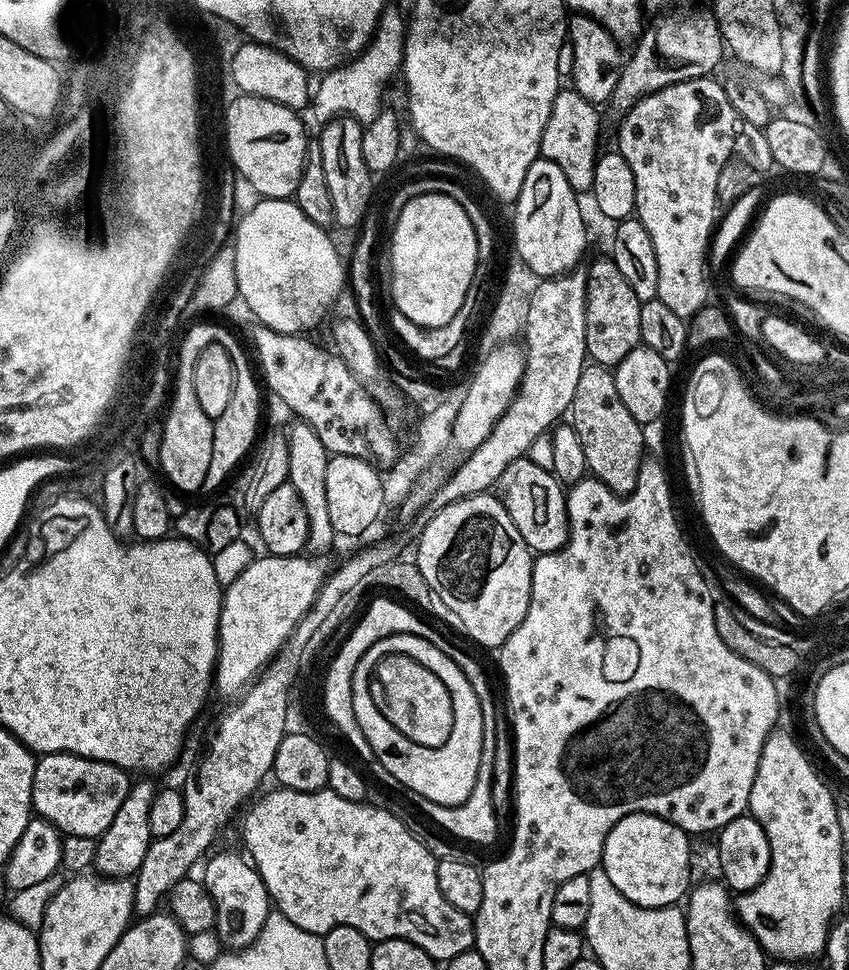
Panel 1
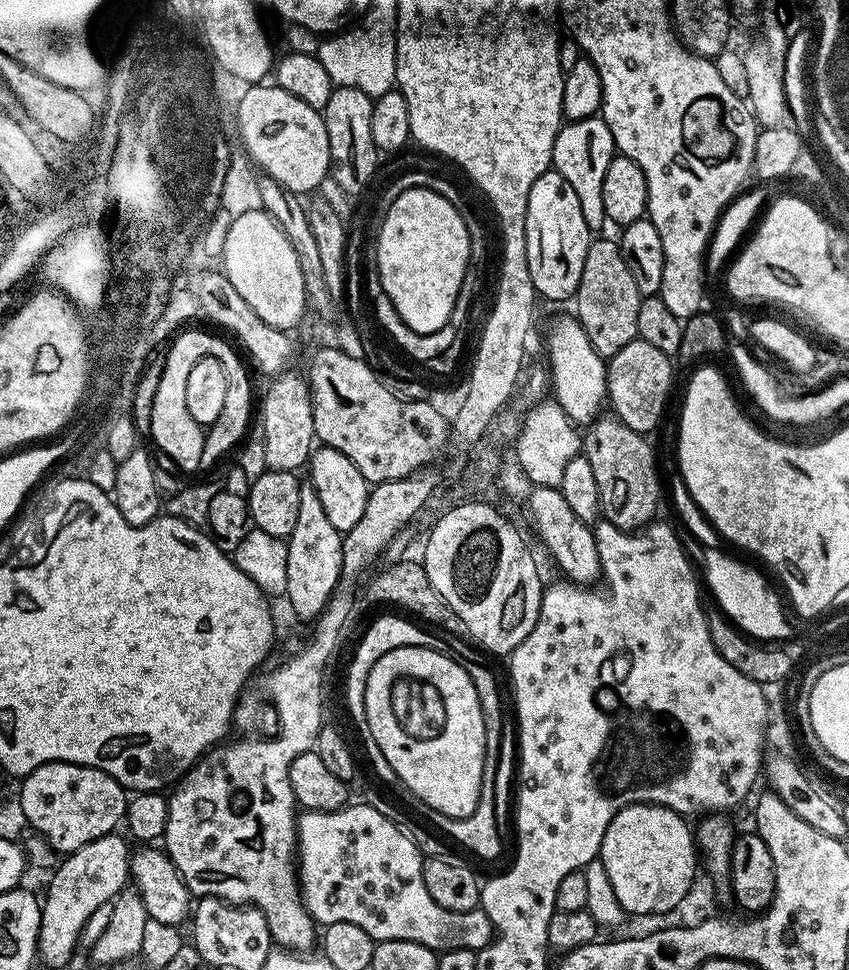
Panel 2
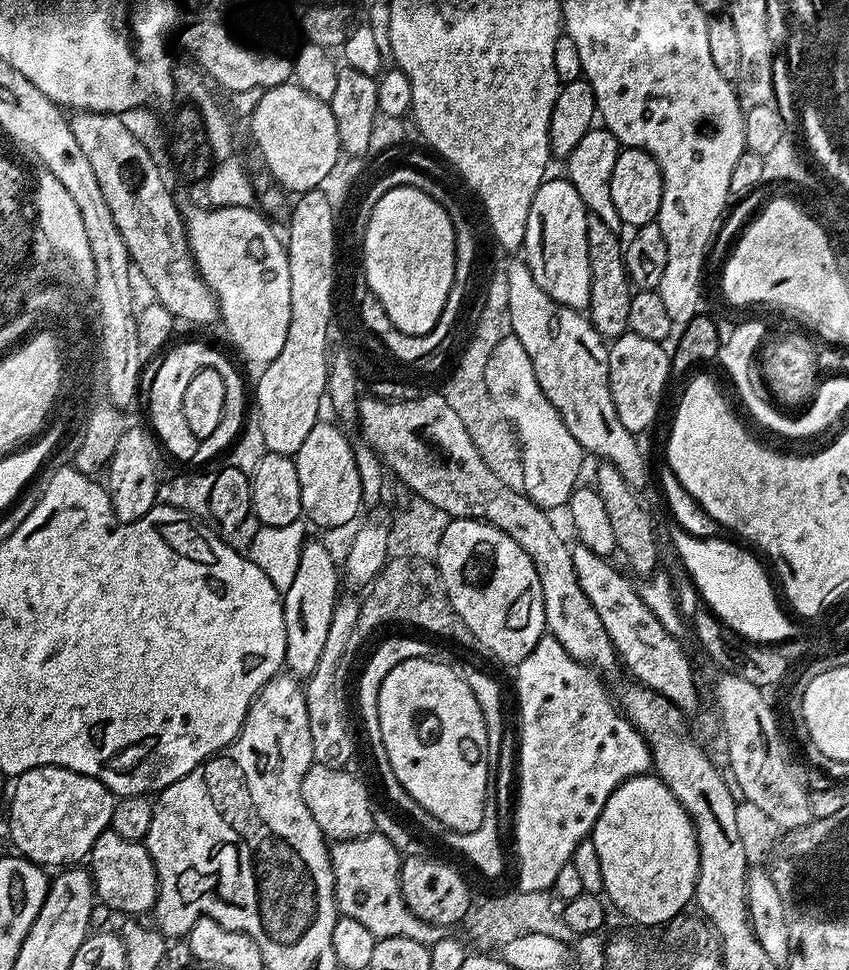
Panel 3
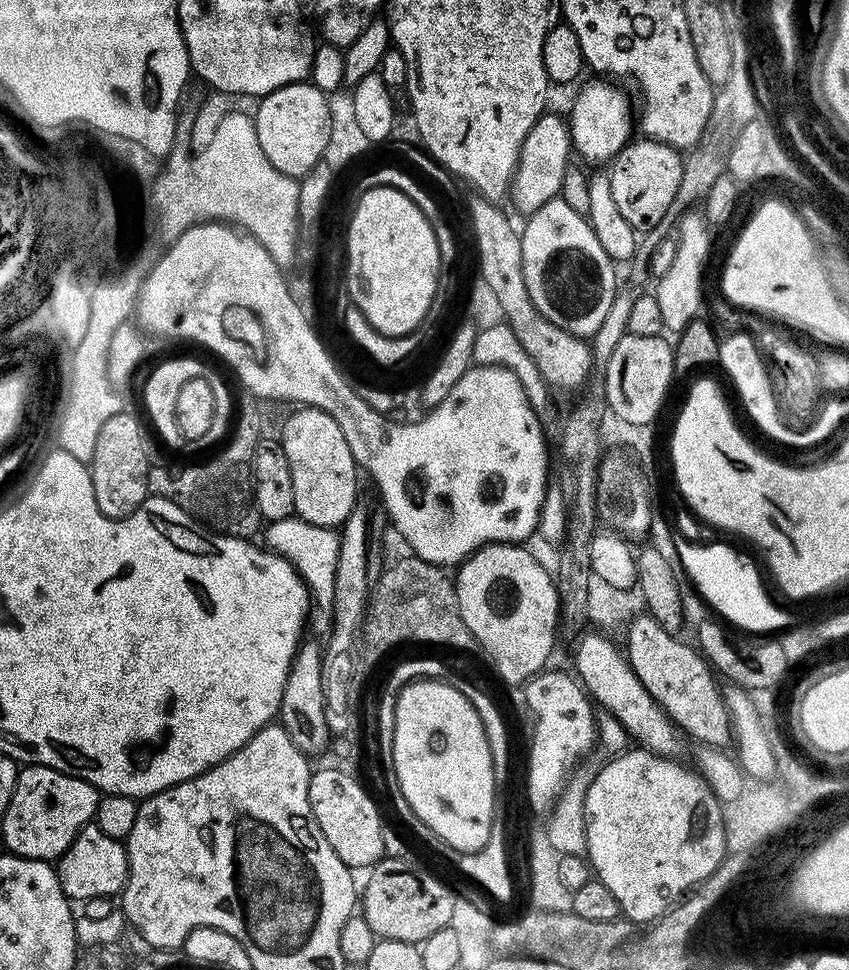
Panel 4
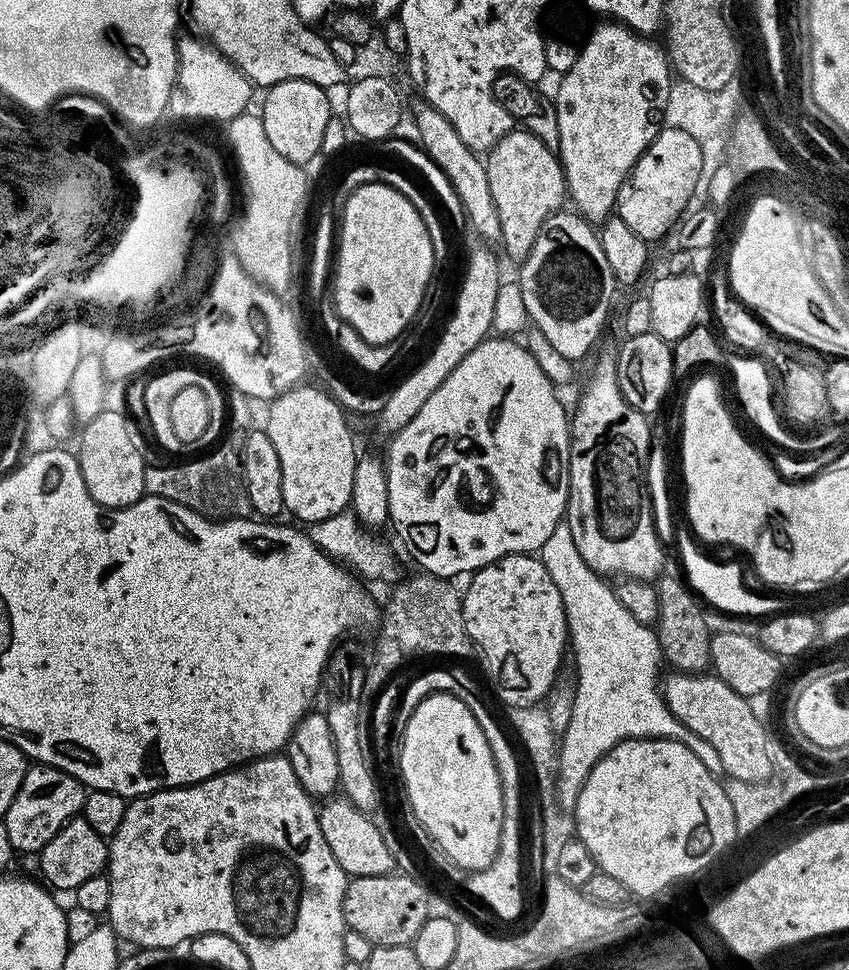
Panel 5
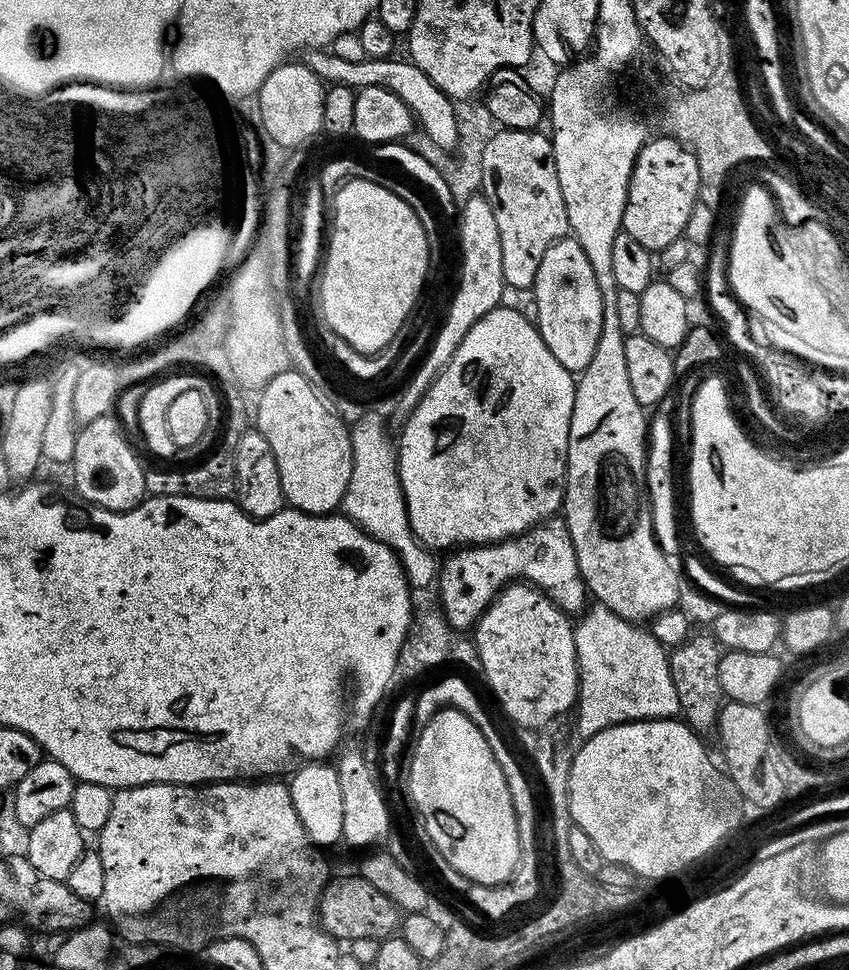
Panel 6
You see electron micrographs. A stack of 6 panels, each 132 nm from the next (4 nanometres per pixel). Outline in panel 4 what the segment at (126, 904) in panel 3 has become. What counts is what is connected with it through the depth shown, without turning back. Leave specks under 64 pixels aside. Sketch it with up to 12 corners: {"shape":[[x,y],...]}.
{"shape":[[93,822],[55,861],[69,901],[116,898],[125,841]]}

